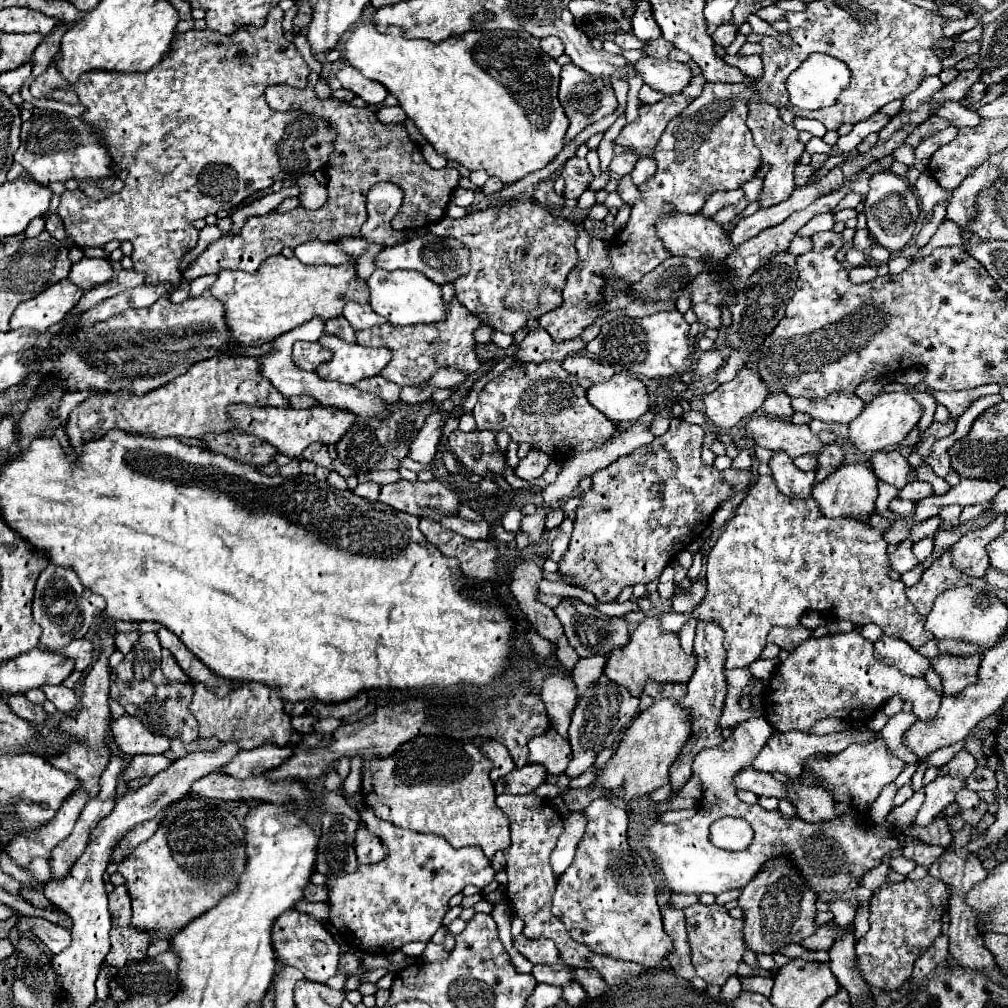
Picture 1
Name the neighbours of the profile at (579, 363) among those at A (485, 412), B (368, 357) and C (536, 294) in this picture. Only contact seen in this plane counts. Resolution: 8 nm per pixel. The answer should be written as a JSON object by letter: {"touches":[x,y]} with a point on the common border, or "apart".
{"A":{"touches":[574,376]},"B":"apart","C":"apart"}

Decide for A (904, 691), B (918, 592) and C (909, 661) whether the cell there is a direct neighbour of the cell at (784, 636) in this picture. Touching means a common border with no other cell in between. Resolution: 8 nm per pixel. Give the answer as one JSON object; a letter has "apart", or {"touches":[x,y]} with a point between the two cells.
{"A":{"touches":[799,645]},"B":"apart","C":"apart"}

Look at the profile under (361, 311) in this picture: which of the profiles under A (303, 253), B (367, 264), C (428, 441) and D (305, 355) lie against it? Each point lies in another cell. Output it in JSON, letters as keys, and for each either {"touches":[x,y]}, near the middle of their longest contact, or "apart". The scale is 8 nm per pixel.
{"A":"apart","B":"apart","C":"apart","D":"apart"}

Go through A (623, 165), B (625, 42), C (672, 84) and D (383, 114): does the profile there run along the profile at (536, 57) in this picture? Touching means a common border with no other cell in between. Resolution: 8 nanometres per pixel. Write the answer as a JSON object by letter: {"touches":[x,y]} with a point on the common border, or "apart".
{"A":"apart","B":"apart","C":"apart","D":{"touches":[403,111]}}

